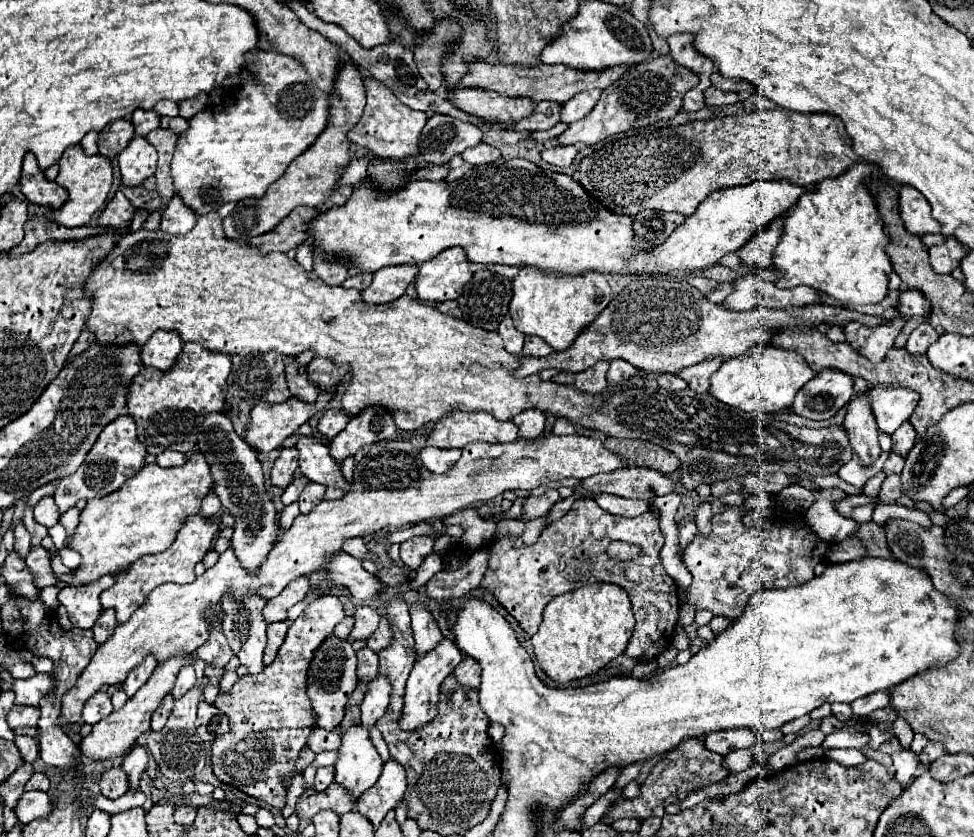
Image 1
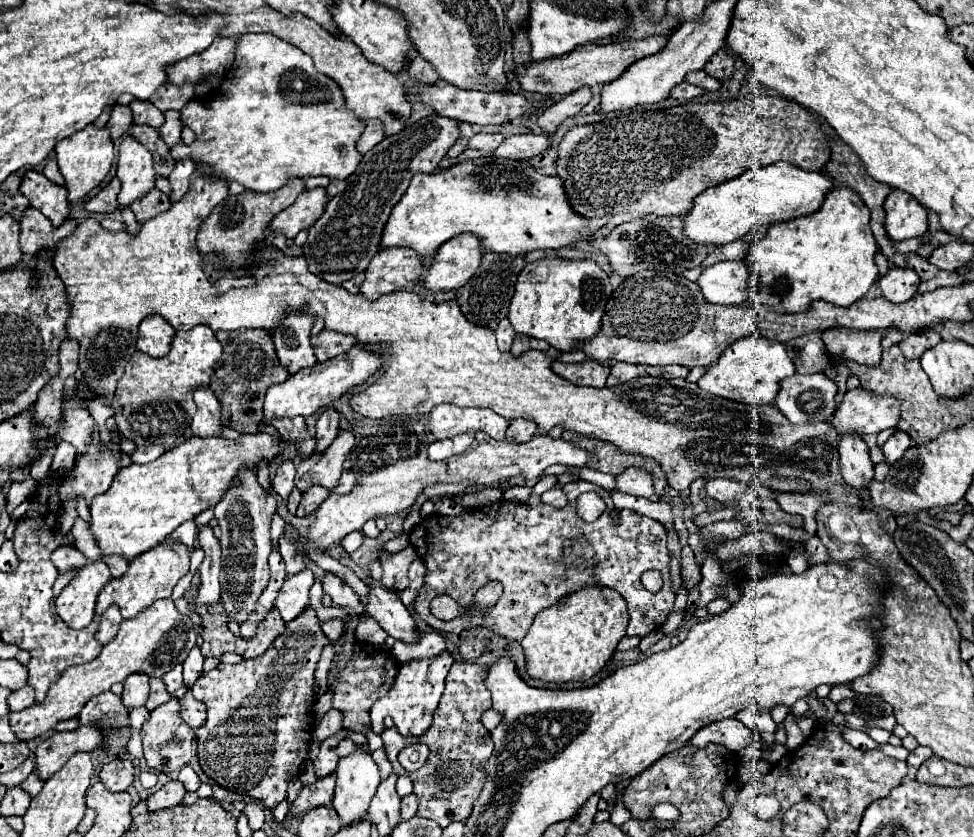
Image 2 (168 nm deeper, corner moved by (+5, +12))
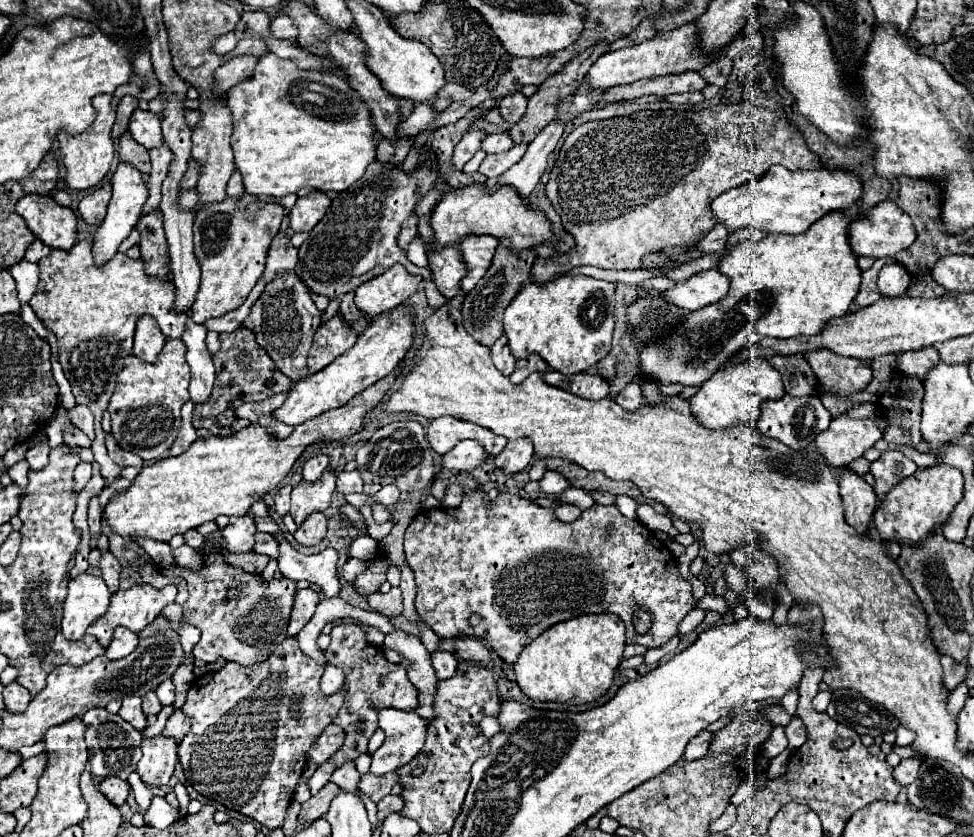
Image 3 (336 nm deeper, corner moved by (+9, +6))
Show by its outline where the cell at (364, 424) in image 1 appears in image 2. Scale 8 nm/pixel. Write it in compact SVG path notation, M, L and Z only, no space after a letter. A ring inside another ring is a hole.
M342 430L332 440L332 446L324 454L312 454L304 458L296 468L296 488L304 492L308 486L320 484L332 490L342 474L342 462L354 446L354 434L350 430Z

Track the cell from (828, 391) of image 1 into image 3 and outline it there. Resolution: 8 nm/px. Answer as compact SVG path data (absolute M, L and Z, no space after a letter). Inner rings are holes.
M784 396L780 400L774 402L764 402L762 404L762 414L760 420L756 422L756 432L774 438L774 440L782 440L782 444L794 448L794 450L804 450L808 444L814 442L814 438L818 436L818 432L826 430L830 424L832 416L830 412L822 406L818 396L804 396L804 398L796 398L796 396Z

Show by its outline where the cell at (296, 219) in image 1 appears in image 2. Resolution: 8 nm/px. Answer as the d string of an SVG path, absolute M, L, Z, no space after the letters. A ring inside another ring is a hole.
M314 188L314 190L304 190L298 200L282 210L270 224L268 230L272 234L284 234L286 238L294 238L300 230L310 228L320 214L324 212L326 206L326 190L324 188Z

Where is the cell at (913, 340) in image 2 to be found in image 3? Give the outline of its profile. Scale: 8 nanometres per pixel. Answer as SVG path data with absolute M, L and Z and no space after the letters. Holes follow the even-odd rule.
M922 348L920 352L902 352L898 354L898 370L902 374L914 376L918 380L924 380L924 376L940 362L940 354L936 348Z

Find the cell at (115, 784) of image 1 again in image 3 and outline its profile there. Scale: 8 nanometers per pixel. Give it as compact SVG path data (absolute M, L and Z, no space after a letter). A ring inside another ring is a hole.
M112 776L112 778L104 778L100 782L100 792L114 804L114 806L122 806L128 800L130 794L130 786L128 782Z

